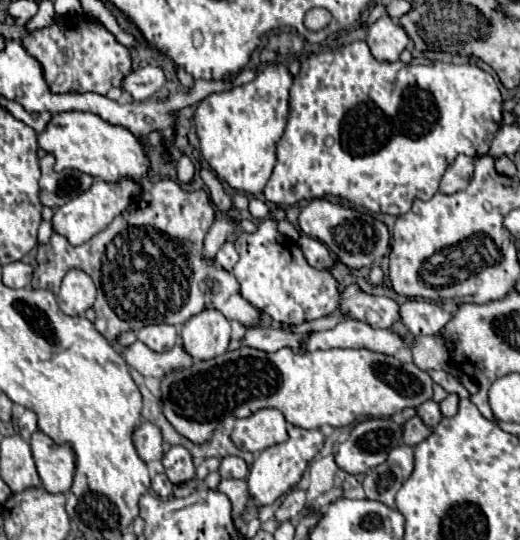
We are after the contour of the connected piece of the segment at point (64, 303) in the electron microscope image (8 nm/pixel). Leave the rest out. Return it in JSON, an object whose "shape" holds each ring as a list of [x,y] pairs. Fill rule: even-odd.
{"shape":[[[72,269],[66,273],[56,299],[58,299],[58,307],[66,315],[70,315],[70,317],[84,315],[96,299],[96,287],[94,287],[90,275],[86,275],[80,269]]]}

